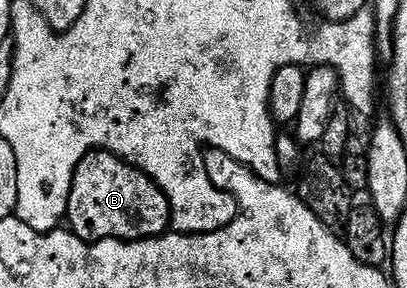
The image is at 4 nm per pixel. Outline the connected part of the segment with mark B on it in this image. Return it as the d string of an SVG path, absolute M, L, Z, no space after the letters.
M96 152L87 159L78 178L78 197L74 210L88 222L91 237L96 240L139 240L159 238L169 233L174 211L162 187L133 163L107 152Z

